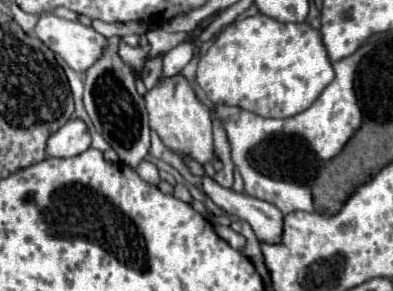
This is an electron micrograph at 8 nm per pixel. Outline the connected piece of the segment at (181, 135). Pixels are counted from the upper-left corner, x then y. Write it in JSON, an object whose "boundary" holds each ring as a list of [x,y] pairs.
{"boundary":[[[182,75],[170,79],[160,77],[160,83],[152,91],[148,91],[144,99],[150,115],[150,129],[160,135],[162,143],[170,151],[182,157],[190,157],[192,161],[198,161],[202,165],[214,161],[216,155],[214,155],[214,141],[212,141],[210,109],[198,101],[190,83]]]}

